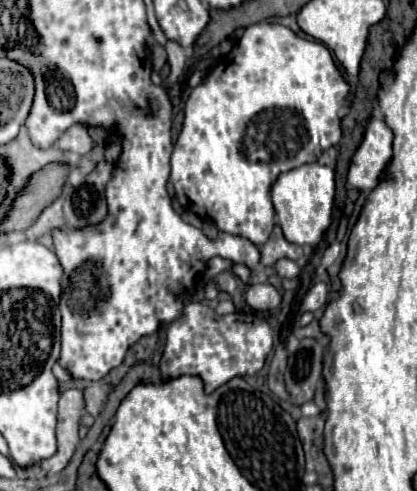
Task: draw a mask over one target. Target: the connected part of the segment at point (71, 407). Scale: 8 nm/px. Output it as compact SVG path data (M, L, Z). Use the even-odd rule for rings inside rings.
M71 388L61 394L59 410L57 410L57 454L53 454L53 458L47 458L45 462L39 462L39 466L45 472L57 474L69 464L75 448L79 446L77 428L79 428L83 406L85 402L79 390Z

